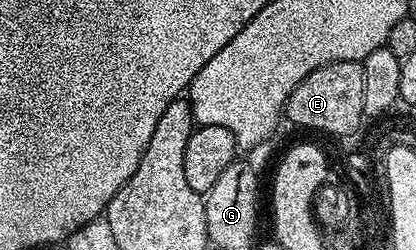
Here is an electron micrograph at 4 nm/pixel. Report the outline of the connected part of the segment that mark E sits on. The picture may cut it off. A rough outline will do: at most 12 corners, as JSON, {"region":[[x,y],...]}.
{"region":[[358,61],[318,67],[294,87],[287,120],[349,129],[366,82]]}

